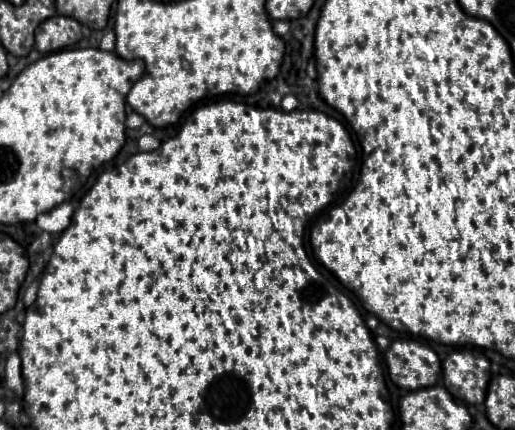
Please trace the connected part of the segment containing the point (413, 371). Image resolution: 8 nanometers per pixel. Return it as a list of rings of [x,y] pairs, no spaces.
[[[393,341],[385,351],[385,363],[391,381],[409,391],[437,385],[441,379],[437,353],[419,341]]]

